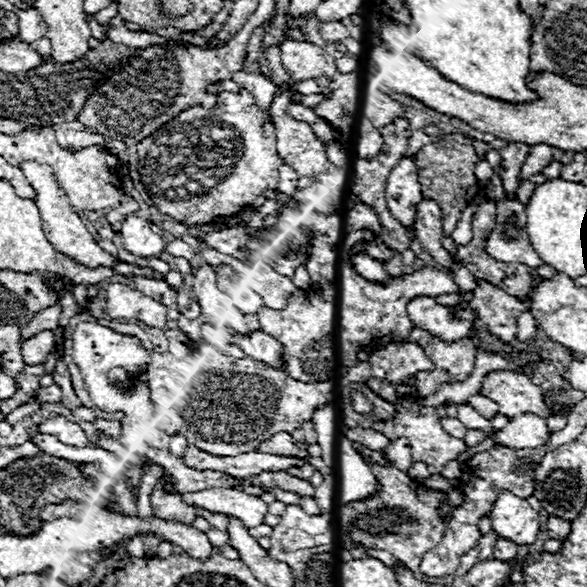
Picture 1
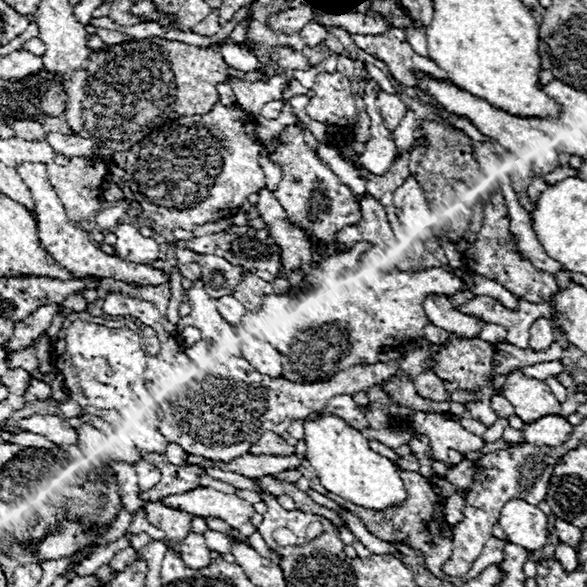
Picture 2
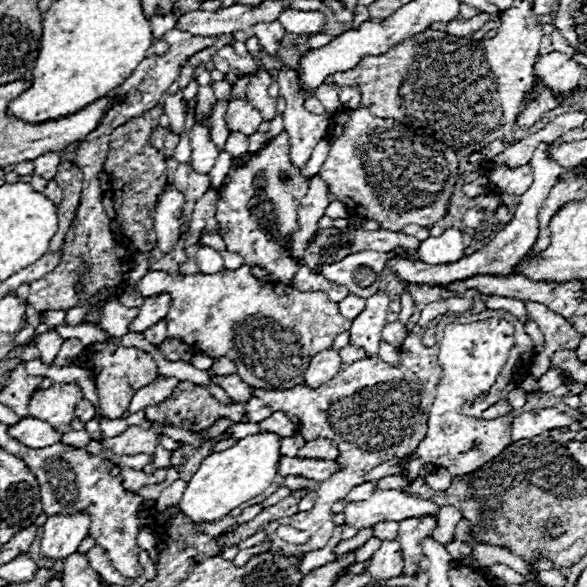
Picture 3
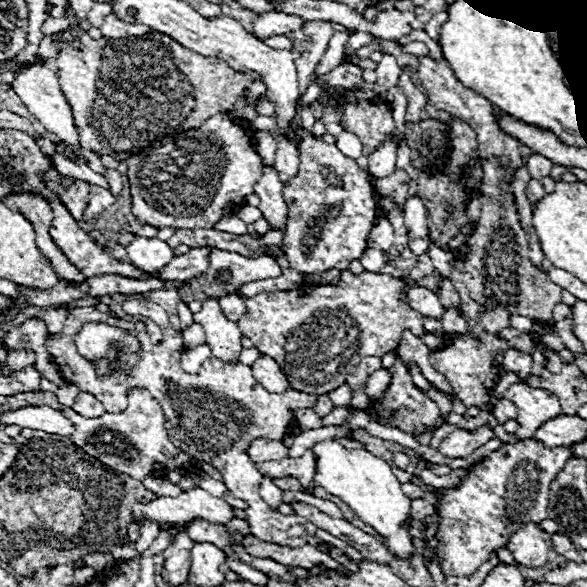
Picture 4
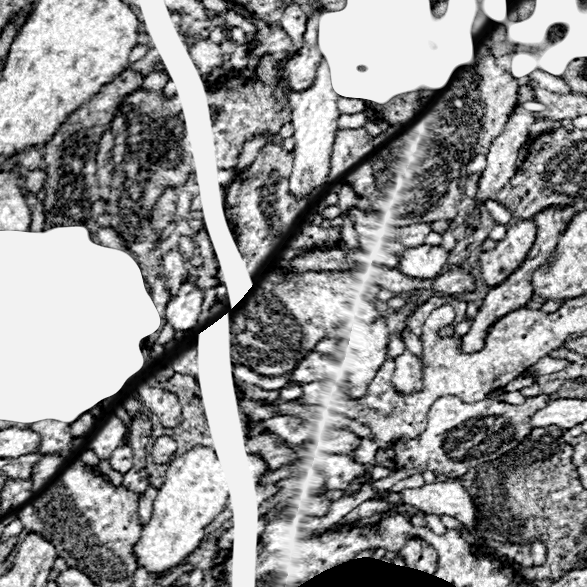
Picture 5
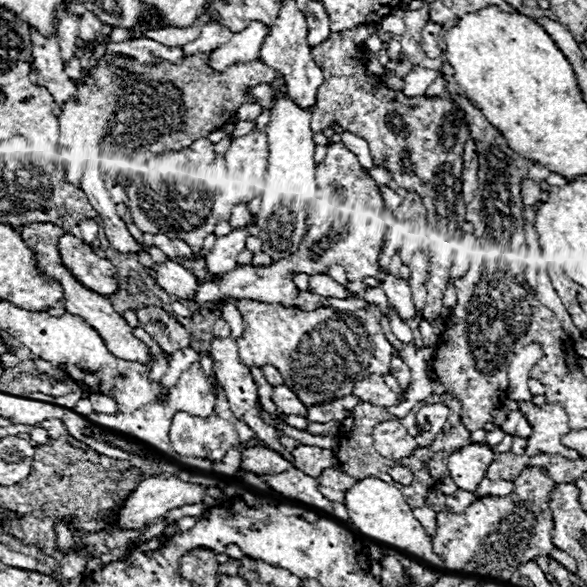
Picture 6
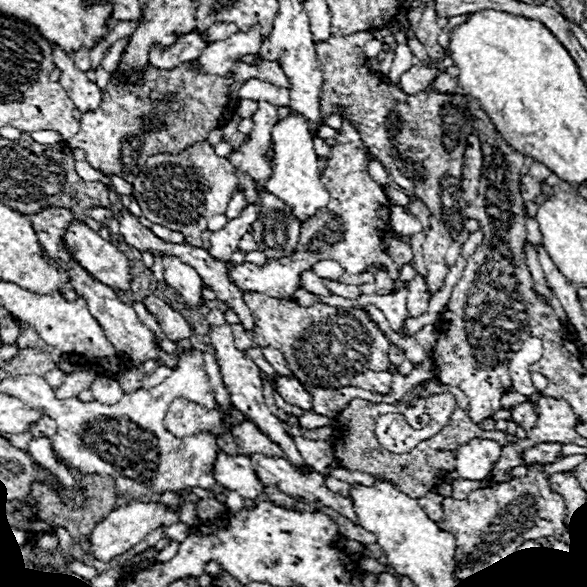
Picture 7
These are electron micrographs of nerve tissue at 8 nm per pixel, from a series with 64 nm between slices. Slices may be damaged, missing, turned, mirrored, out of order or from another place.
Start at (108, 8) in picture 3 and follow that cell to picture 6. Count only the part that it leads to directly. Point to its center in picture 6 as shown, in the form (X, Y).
(505, 63)

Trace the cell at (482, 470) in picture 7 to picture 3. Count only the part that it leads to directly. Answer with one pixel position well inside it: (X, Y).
(139, 440)

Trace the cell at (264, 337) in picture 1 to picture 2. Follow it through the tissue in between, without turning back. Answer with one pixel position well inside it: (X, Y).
(262, 356)

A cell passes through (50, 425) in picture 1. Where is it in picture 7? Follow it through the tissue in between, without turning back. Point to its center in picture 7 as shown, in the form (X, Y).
(7, 414)

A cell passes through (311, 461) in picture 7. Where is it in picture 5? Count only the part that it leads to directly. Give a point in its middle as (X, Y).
(290, 429)

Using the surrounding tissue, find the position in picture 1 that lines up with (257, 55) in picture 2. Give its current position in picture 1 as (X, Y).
(274, 55)

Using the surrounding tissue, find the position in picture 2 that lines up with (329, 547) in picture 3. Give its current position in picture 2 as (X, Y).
(262, 544)

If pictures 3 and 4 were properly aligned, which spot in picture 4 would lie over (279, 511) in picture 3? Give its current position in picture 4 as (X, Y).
(307, 511)

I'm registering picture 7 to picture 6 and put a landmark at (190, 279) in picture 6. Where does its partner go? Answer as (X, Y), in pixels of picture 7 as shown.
(188, 268)

